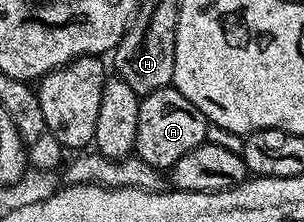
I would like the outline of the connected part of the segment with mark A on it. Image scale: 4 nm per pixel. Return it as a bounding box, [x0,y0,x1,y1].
[134,85,208,172]

